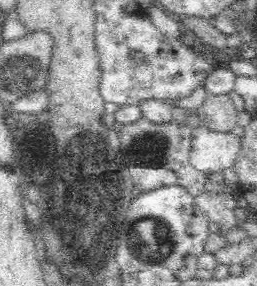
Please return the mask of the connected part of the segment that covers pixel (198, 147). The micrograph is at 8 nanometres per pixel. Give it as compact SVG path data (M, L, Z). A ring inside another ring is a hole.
M204 126L192 129L192 150L188 153L190 166L207 179L214 172L232 168L241 148L241 138L234 134L213 132Z

